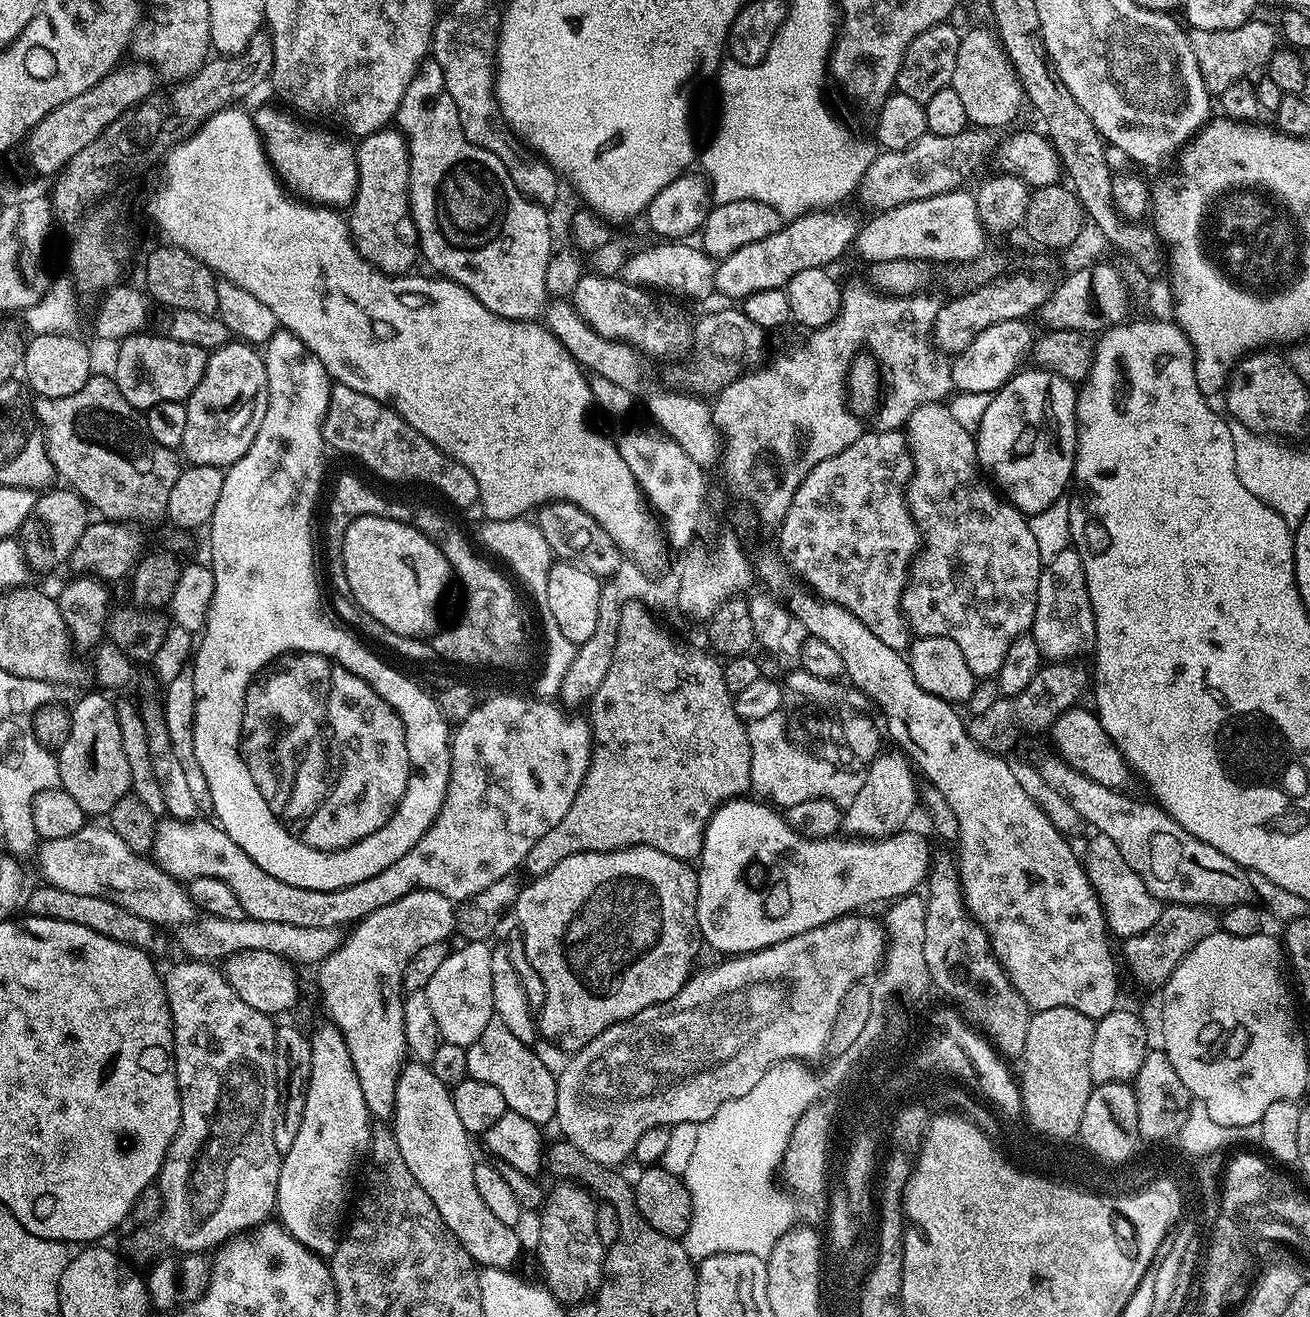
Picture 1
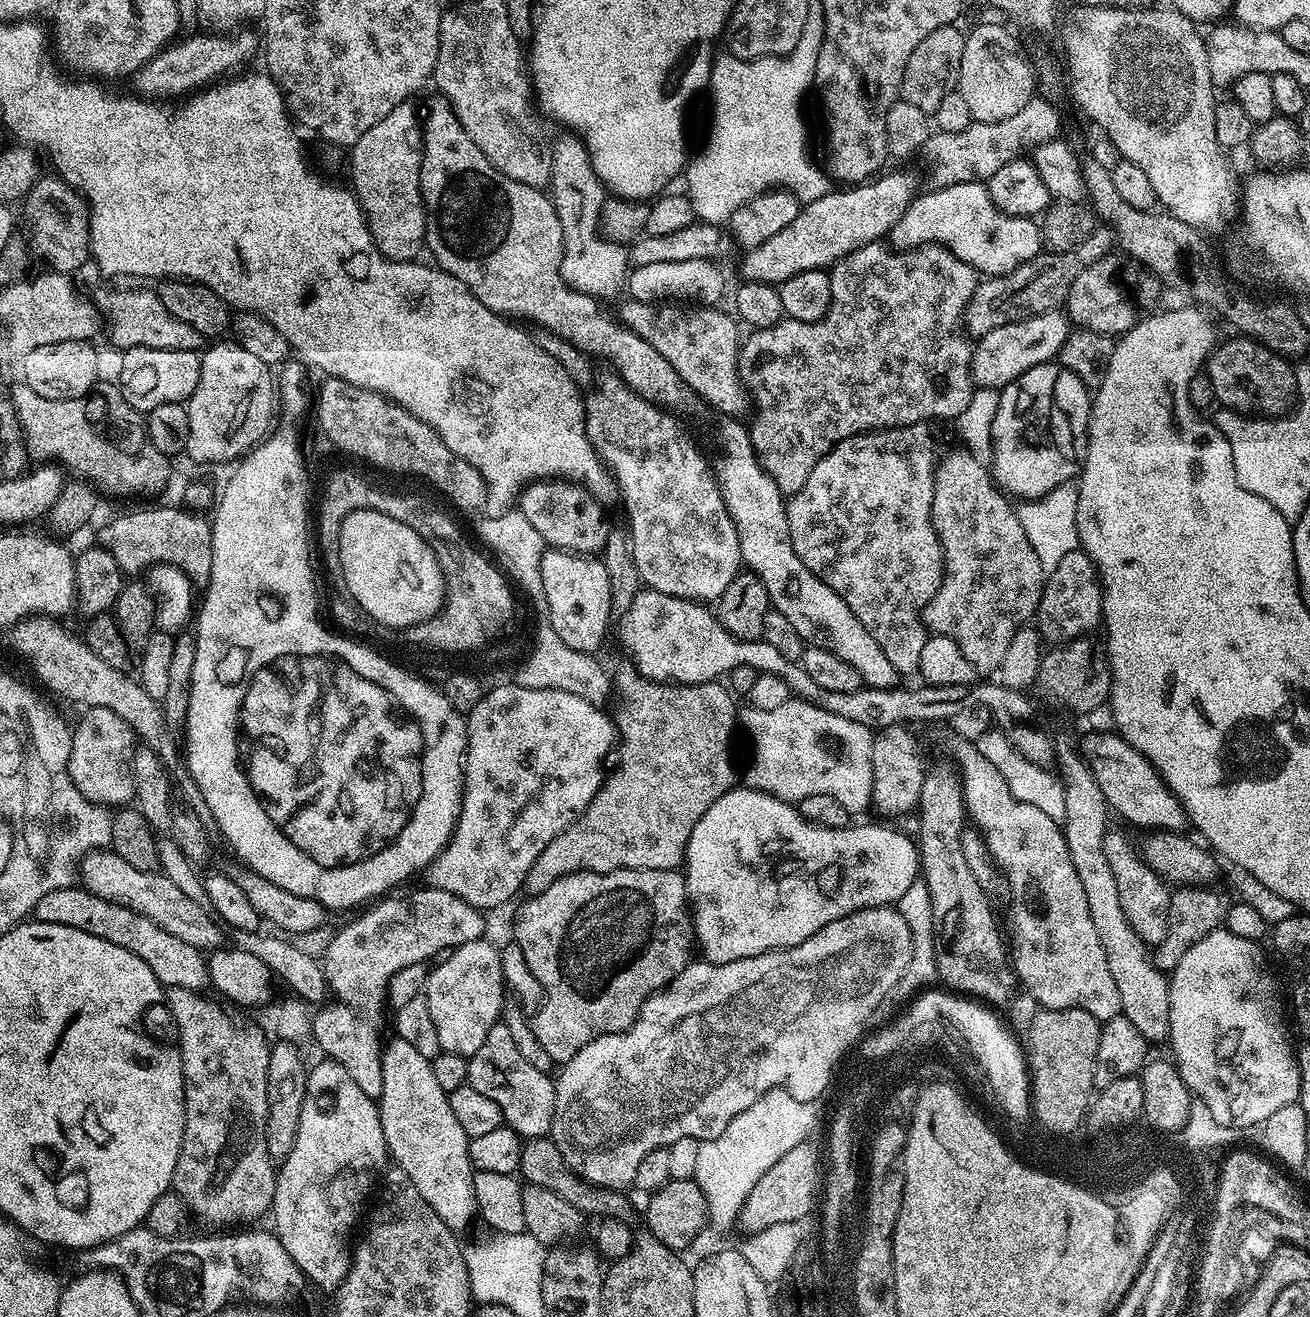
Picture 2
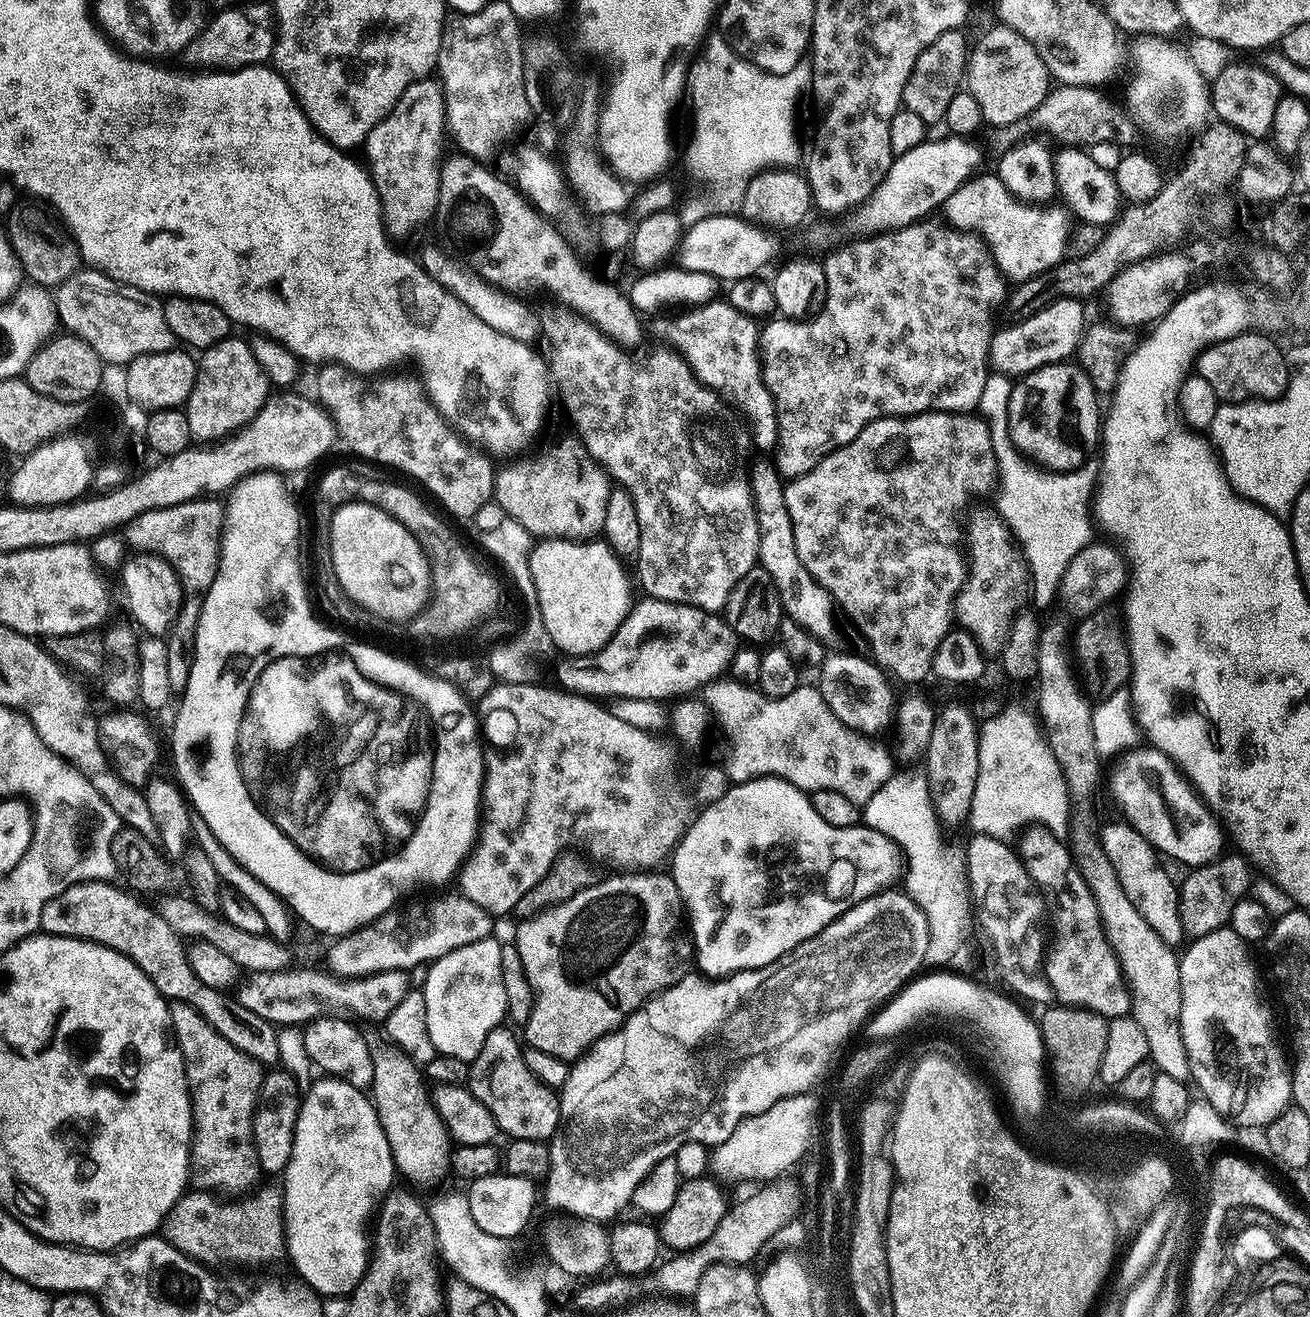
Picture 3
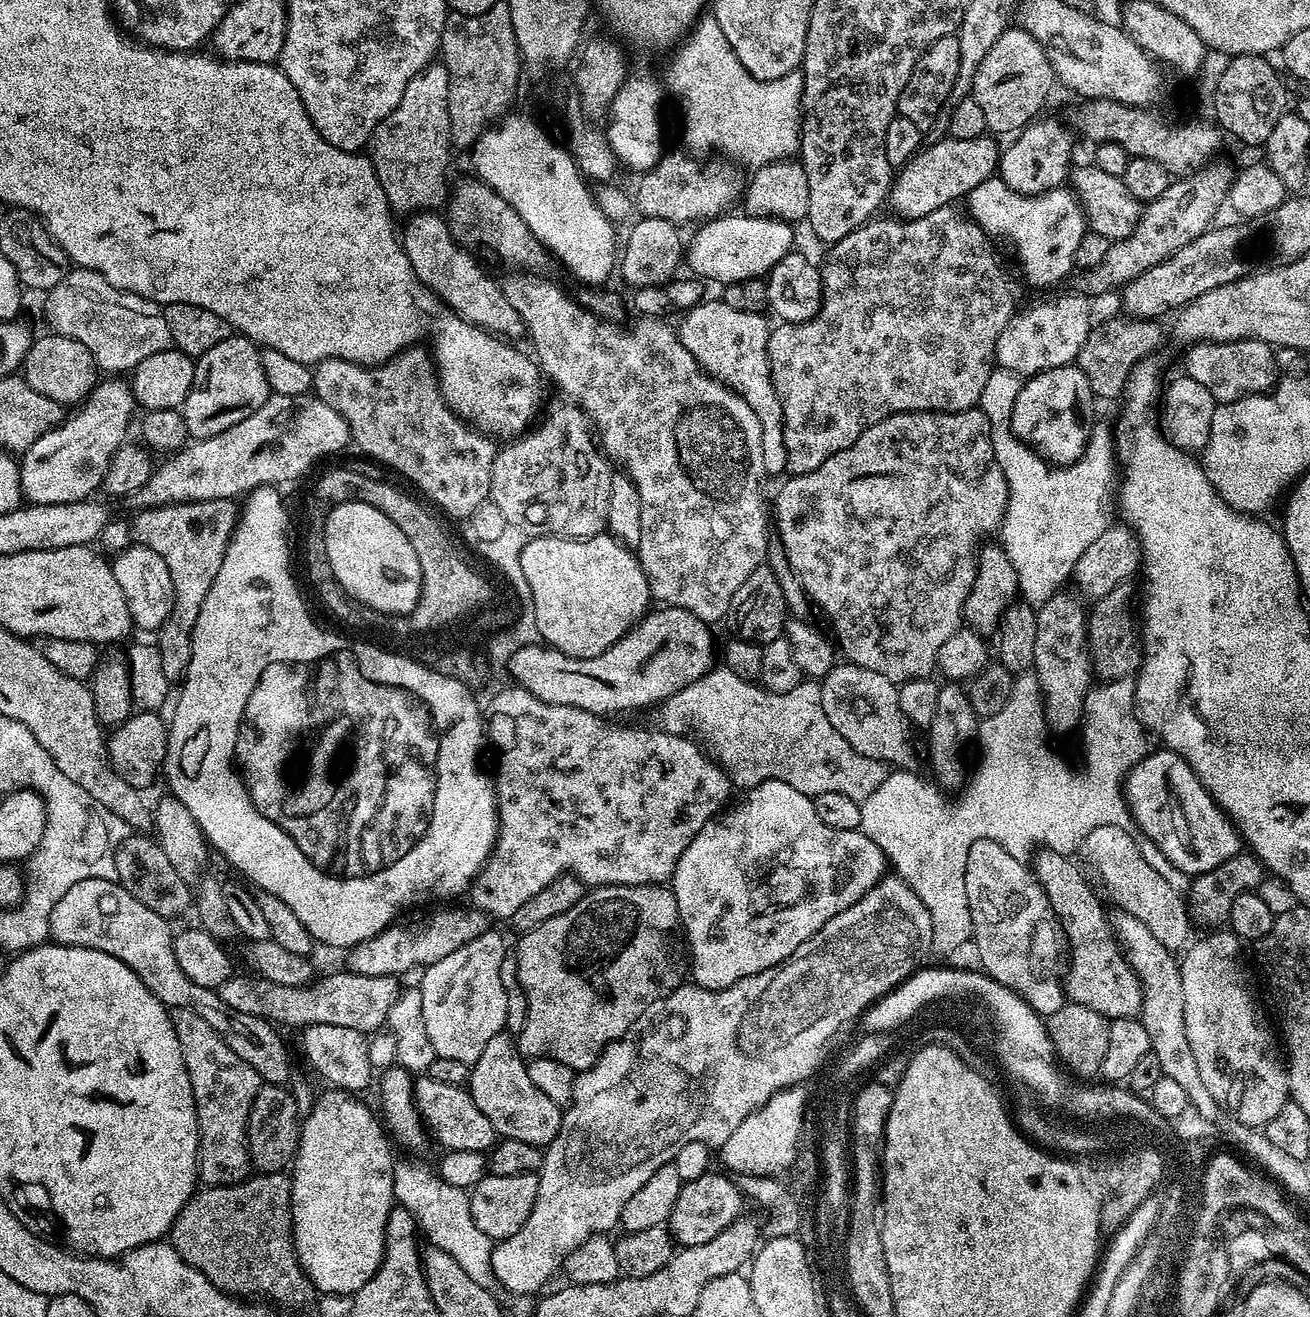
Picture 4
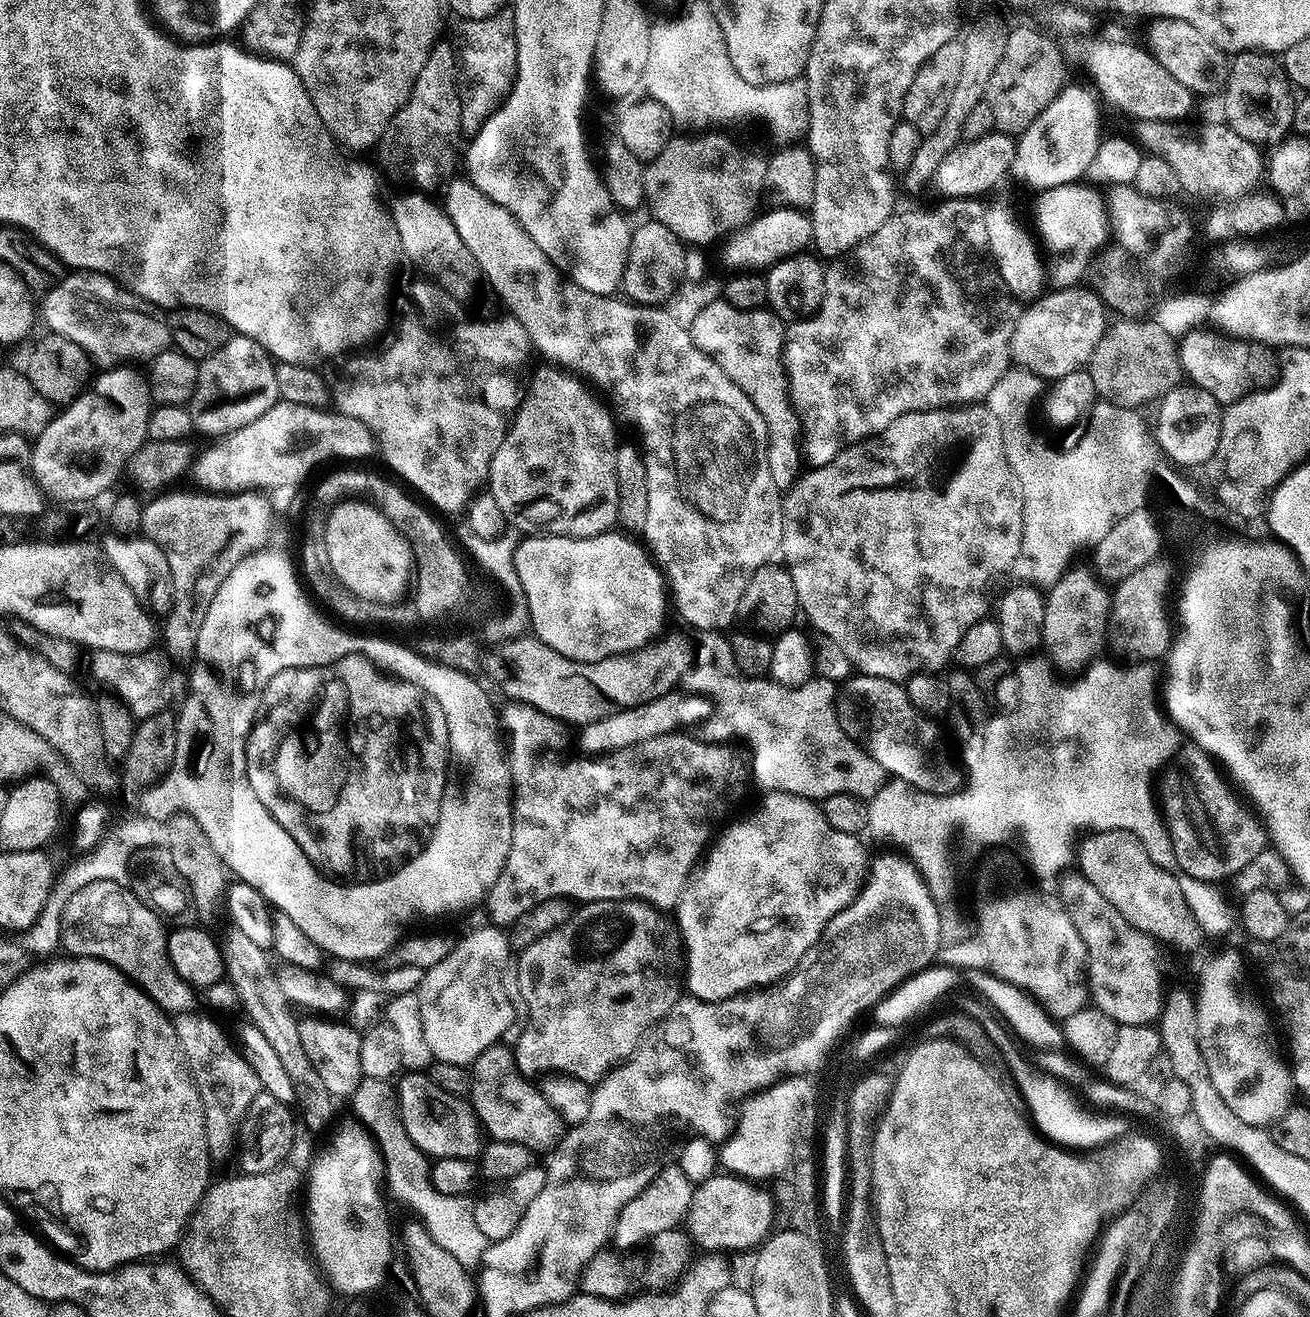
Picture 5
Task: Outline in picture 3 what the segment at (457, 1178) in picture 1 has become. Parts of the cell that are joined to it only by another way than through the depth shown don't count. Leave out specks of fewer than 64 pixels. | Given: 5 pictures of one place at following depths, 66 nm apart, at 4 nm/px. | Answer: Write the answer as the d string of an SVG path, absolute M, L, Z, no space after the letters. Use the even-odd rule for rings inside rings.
M379 1027L366 1028L362 1035L373 1060L370 1097L392 1151L395 1171L416 1184L436 1184L450 1172L454 1144L448 1127L432 1102L425 1073L421 1065L413 1062L399 1046L385 1038Z

